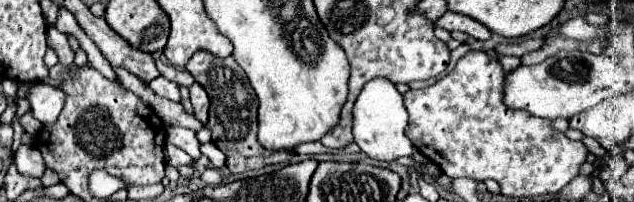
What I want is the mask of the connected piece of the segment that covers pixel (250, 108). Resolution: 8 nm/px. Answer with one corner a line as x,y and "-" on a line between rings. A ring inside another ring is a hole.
196,52
188,64
186,70
196,78
198,84
202,84
210,96
210,118
206,128
212,130
212,142
226,154
226,166
232,174
240,174
246,170
264,168
268,164
278,162
292,162
294,152
268,152
256,138
256,110
258,100
256,94
244,74
244,70
236,64
232,56
220,60
220,56
212,56
212,52

